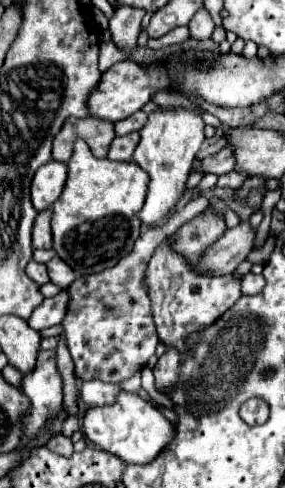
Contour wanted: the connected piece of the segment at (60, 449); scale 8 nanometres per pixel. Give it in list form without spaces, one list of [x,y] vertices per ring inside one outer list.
[[[58,433],[56,437],[52,437],[52,439],[46,443],[46,447],[48,447],[50,451],[54,451],[54,453],[62,455],[62,457],[66,457],[66,455],[72,455],[72,453],[74,453],[70,437],[64,437],[64,435],[60,435],[60,433]]]

